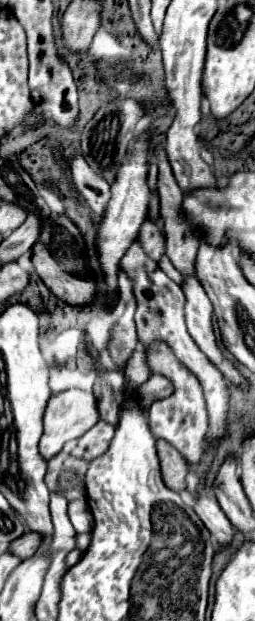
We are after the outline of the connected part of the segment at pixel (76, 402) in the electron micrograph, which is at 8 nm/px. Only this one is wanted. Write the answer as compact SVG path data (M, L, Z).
M64 390L60 394L54 394L48 400L46 412L44 412L44 434L40 440L40 454L44 460L50 460L56 456L66 442L78 440L84 432L88 432L96 422L100 420L100 410L98 410L98 400L94 396L94 390Z

